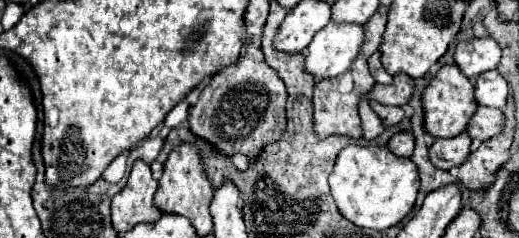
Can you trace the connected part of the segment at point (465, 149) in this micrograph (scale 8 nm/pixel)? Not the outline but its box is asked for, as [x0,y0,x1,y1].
[429,132,471,170]

